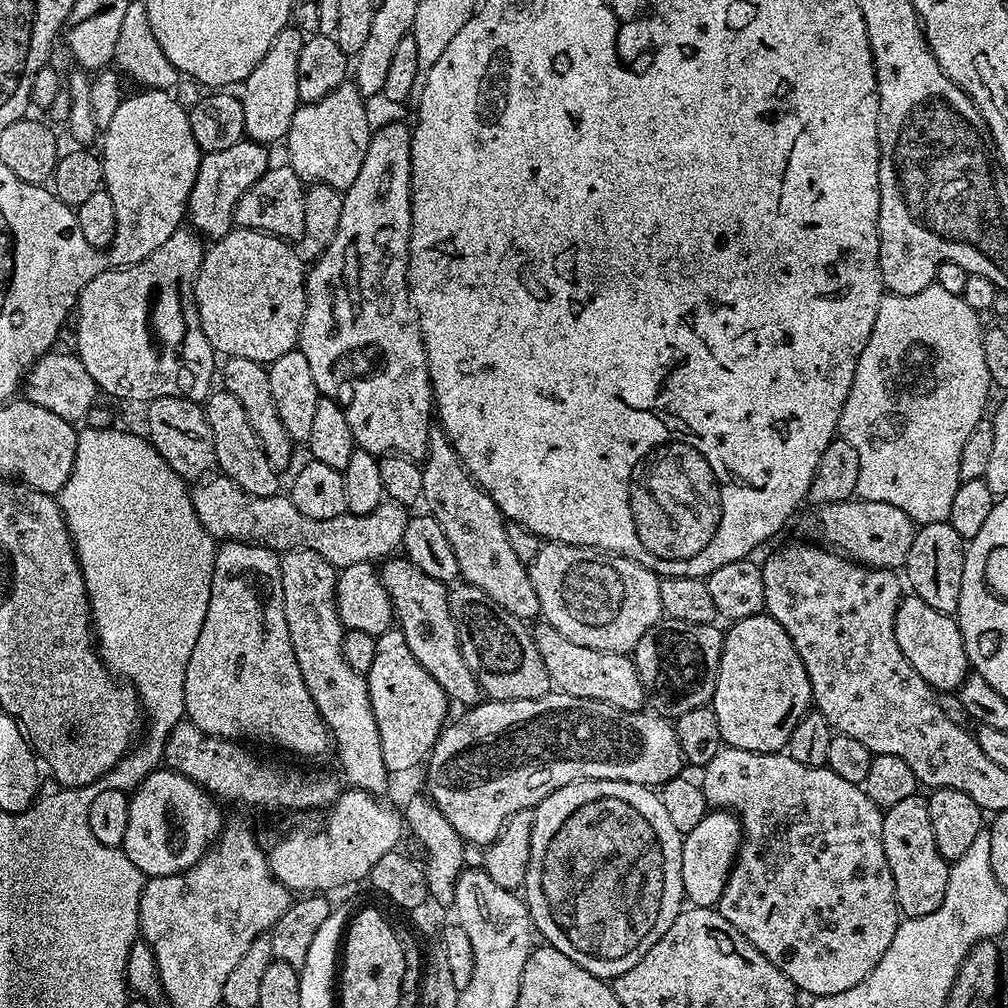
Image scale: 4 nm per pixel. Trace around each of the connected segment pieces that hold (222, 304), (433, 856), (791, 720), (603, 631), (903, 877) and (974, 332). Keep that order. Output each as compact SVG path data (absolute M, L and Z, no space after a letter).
M239 226L233 227L231 232L226 233L222 238L211 241L207 245L204 257L200 263L200 269L196 275L196 309L198 310L198 318L202 326L202 334L206 334L206 338L210 342L210 346L221 357L227 358L250 358L254 362L262 365L269 365L272 361L282 358L282 354L293 351L297 347L300 339L300 327L302 326L302 318L306 310L306 294L304 293L304 282L306 279L306 264L300 259L299 251L289 241L283 240L280 236L275 236L269 232L259 232L258 230L250 230Z
M427 795L412 796L405 802L404 808L402 807L402 820L407 831L408 828L412 831L413 838L420 843L420 848L424 851L422 867L429 897L446 906L454 905L454 890L460 880L461 872L466 868L464 864L466 842L460 837L458 830L450 826L446 816L438 810L438 806L434 806L434 802L429 800Z
M770 615L742 618L729 628L732 629L724 632L722 658L710 705L718 718L718 730L722 730L724 744L751 752L784 752L790 734L794 734L794 726L798 726L801 718L808 715L813 707L806 666L802 666L802 658L798 658L798 650L794 650L790 634L786 634L786 630L782 630L782 626Z
M548 542L538 550L538 558L534 558L528 573L530 582L534 584L534 594L538 594L540 616L554 626L558 634L570 638L570 642L578 646L590 646L590 650L631 653L642 634L661 623L664 616L660 597L661 577L625 556L597 554L593 549L582 546Z
M923 795L905 798L903 802L897 802L886 809L882 822L882 850L886 850L886 862L890 862L890 874L894 874L897 909L905 917L934 914L934 910L942 906L942 898L946 894L950 864L942 858L942 854L938 854L938 846L934 842L934 826L930 826L928 802Z
M935 282L927 284L918 294L894 296L885 294L880 298L878 318L874 318L874 330L870 330L870 338L866 342L866 350L858 358L858 366L854 370L854 382L850 386L850 394L846 398L846 406L842 406L839 435L854 450L858 450L858 486L856 496L870 502L890 502L890 506L898 506L902 514L912 519L917 526L947 521L950 506L954 503L954 494L958 494L958 486L962 483L958 474L958 458L962 458L962 445L966 438L985 419L984 411L988 408L988 395L994 392L990 378L990 370L986 370L986 354L984 353L984 332L980 328L981 317L958 294L950 294L950 290L942 290Z

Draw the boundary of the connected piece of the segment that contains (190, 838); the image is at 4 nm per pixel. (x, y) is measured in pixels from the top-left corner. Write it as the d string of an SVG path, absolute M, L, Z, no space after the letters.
M161 766L144 777L144 781L137 788L131 789L128 801L130 819L126 826L122 851L126 854L126 858L130 858L130 862L134 862L134 866L138 866L138 870L148 878L185 872L203 858L204 853L212 847L222 831L221 805L203 788L199 788L193 780L186 778L181 772L172 771L167 766Z

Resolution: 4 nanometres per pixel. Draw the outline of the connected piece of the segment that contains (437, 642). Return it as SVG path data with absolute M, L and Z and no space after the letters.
M388 558L379 565L380 580L388 596L392 599L392 611L395 623L404 636L406 646L410 646L410 654L418 658L418 666L442 686L449 701L456 700L463 706L475 706L481 703L480 684L474 678L470 666L466 666L466 658L462 658L460 643L456 637L456 627L450 618L448 605L449 585L443 580L430 578L430 574L422 574L418 566L414 566L407 558Z

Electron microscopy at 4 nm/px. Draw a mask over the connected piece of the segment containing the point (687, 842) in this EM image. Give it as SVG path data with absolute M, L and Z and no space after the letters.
M710 810L694 826L694 830L683 833L682 886L684 899L693 908L716 908L722 898L722 890L728 881L736 851L740 848L742 833L740 822L731 812Z

